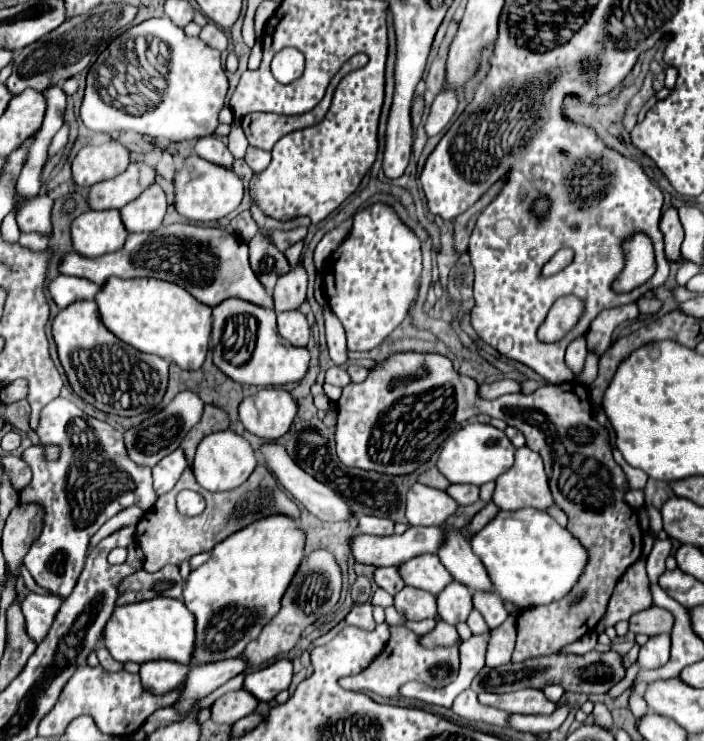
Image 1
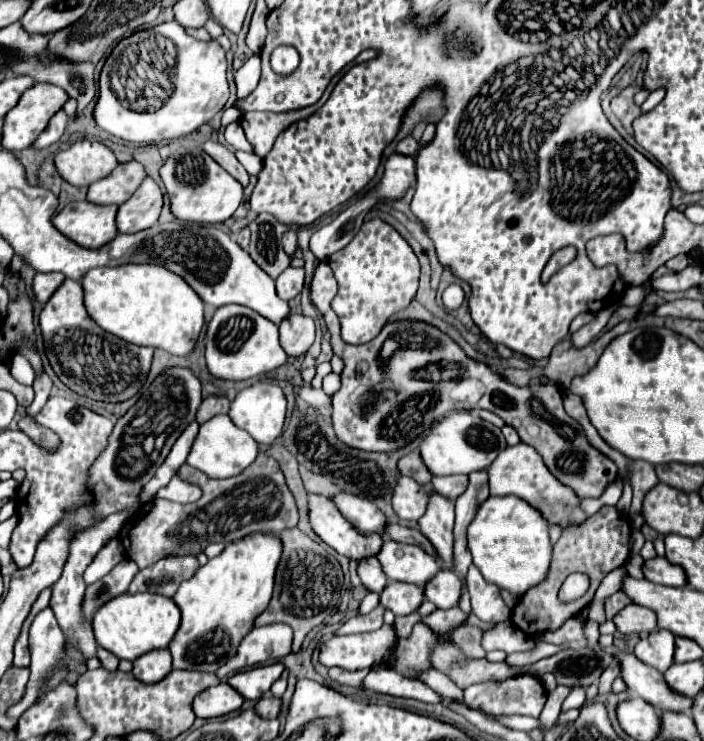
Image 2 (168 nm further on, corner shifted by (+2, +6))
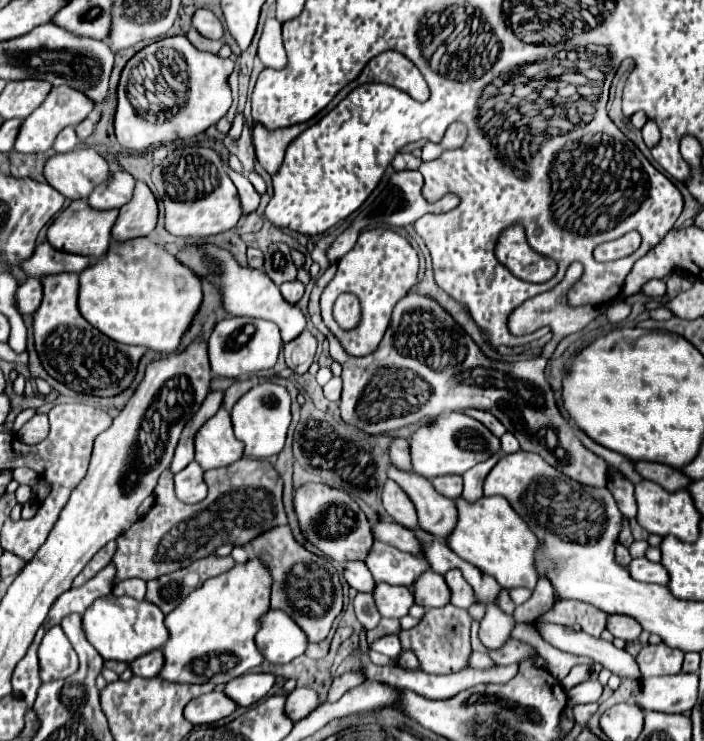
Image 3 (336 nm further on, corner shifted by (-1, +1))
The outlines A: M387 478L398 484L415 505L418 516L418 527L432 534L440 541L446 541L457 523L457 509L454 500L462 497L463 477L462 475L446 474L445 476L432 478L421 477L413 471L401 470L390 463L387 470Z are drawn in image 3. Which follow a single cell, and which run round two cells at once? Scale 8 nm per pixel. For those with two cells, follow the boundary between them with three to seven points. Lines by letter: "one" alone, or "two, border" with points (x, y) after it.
A: two, border (429, 481), (443, 495), (453, 501)

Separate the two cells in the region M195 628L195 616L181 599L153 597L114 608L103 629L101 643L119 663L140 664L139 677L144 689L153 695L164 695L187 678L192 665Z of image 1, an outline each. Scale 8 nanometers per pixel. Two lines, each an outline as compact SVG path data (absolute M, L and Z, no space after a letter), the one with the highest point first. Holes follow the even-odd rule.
M153 597L114 608L103 629L101 643L106 646L112 658L122 664L143 664L165 659L191 666L195 628L195 616L181 599Z
M159 659L140 664L139 677L144 689L153 695L164 695L185 682L191 666Z

